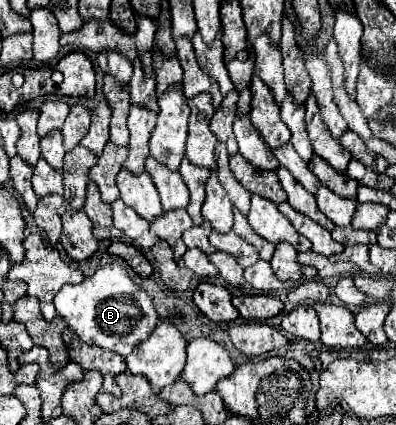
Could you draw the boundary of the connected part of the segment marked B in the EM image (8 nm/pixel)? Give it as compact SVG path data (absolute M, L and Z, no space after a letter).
M108 263L94 275L86 277L80 285L64 285L56 297L54 307L66 325L88 345L128 355L140 341L148 339L158 323L152 299L138 287L120 263Z

